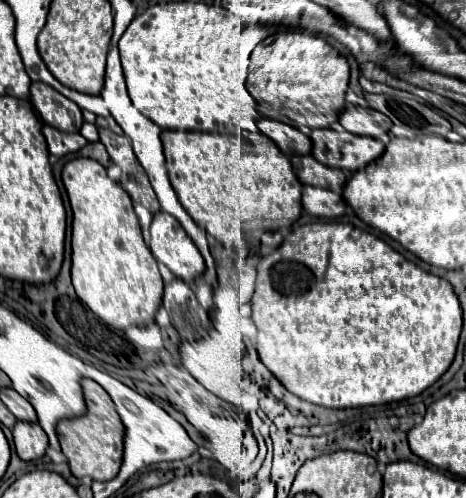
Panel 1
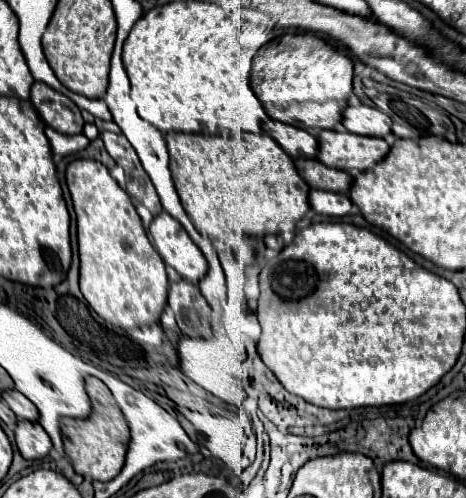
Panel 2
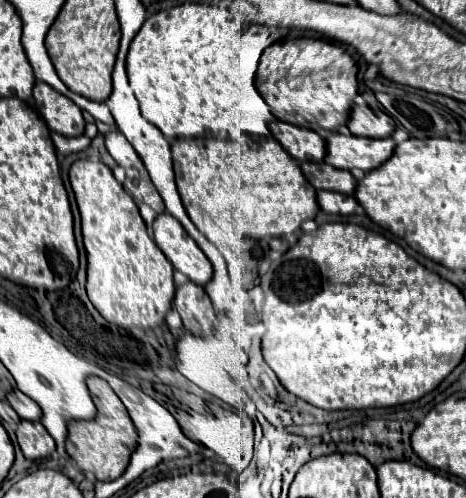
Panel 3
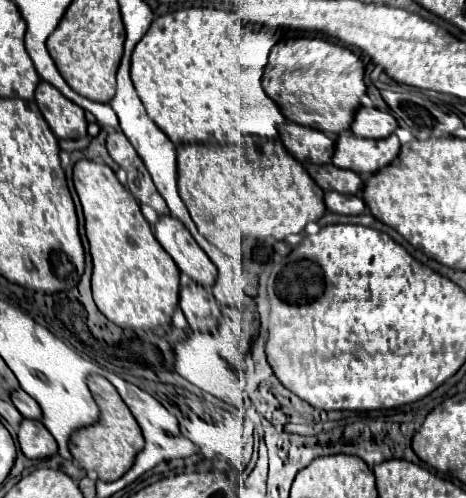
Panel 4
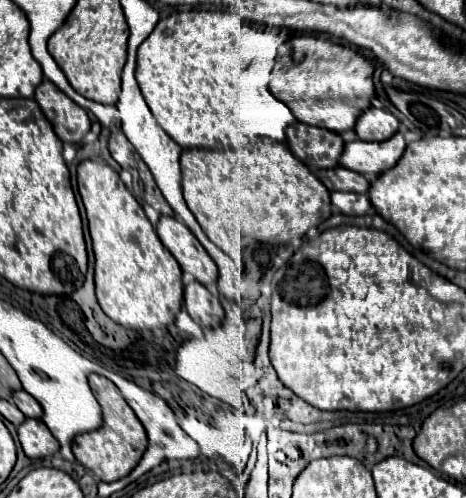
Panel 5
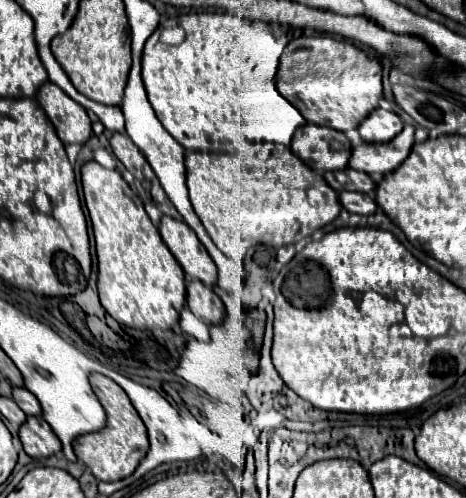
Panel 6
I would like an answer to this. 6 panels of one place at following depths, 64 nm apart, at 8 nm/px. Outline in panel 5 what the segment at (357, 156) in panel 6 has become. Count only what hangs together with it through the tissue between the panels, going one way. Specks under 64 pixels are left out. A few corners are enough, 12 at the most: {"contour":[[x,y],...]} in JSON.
{"contour":[[406,140],[346,142],[340,166],[368,176],[394,168]]}

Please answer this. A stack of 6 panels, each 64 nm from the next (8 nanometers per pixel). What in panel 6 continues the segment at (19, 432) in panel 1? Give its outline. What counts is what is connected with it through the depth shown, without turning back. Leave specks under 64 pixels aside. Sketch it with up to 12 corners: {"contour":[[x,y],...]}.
{"contour":[[28,416],[20,426],[24,452],[48,458],[62,450],[50,424]]}

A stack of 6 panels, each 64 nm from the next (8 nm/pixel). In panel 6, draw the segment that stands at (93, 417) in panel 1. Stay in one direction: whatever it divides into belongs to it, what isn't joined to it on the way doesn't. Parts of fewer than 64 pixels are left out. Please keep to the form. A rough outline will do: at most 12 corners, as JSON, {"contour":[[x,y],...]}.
{"contour":[[90,374],[106,410],[100,432],[74,452],[98,480],[122,480],[148,452],[146,426],[130,398]]}

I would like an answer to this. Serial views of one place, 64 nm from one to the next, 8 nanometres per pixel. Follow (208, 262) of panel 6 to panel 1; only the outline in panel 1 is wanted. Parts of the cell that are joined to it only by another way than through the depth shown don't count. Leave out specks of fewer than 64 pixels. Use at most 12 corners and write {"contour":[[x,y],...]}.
{"contour":[[158,212],[150,250],[186,284],[204,258],[174,216]]}

